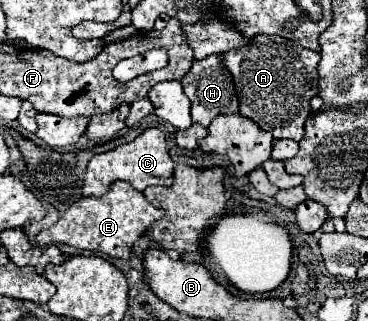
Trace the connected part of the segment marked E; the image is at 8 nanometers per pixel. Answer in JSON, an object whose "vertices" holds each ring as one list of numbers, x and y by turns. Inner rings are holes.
{"vertices":[[114,182,110,192,102,198,80,198,74,202,66,214,48,230,42,230,36,240,38,246,46,248,50,244,68,244,78,250,102,252,112,258,128,260,134,242,146,232,146,228,164,218,164,210,152,206,144,194,136,192,128,182]]}

